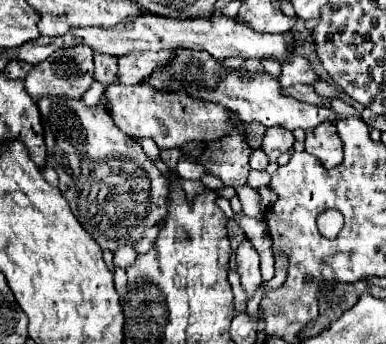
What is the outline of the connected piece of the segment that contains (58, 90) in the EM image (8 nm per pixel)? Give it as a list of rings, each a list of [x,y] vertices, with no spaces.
[[[64,47],[54,51],[46,61],[34,65],[34,69],[24,79],[28,95],[38,101],[42,97],[62,97],[62,99],[80,99],[94,81],[94,61],[90,47]]]

